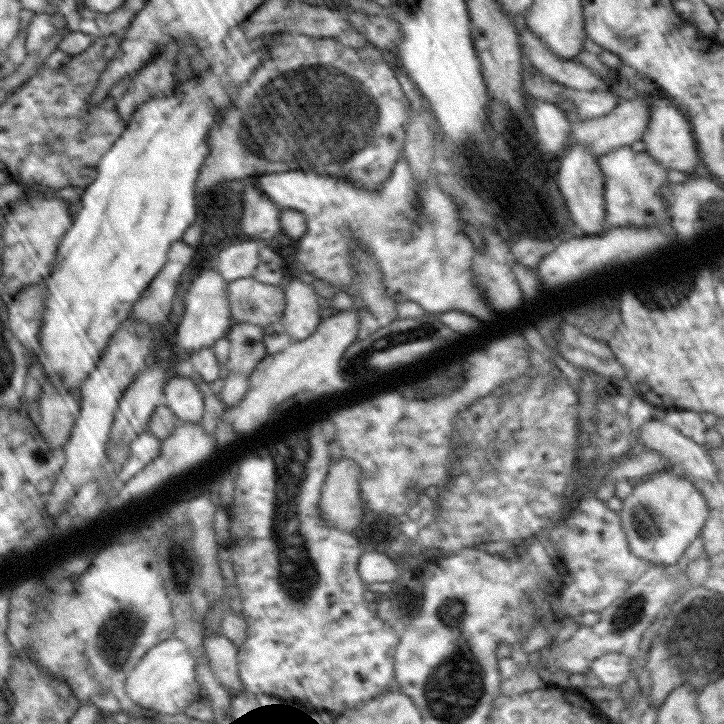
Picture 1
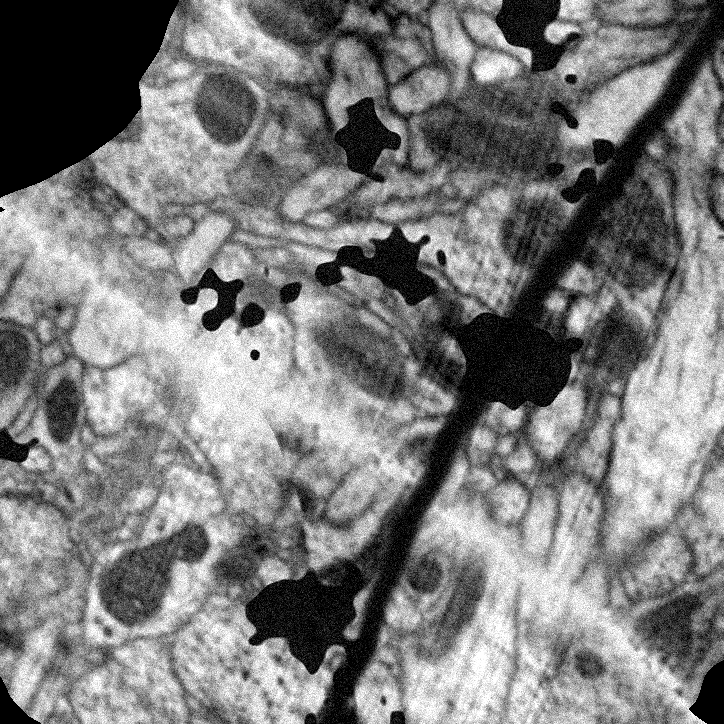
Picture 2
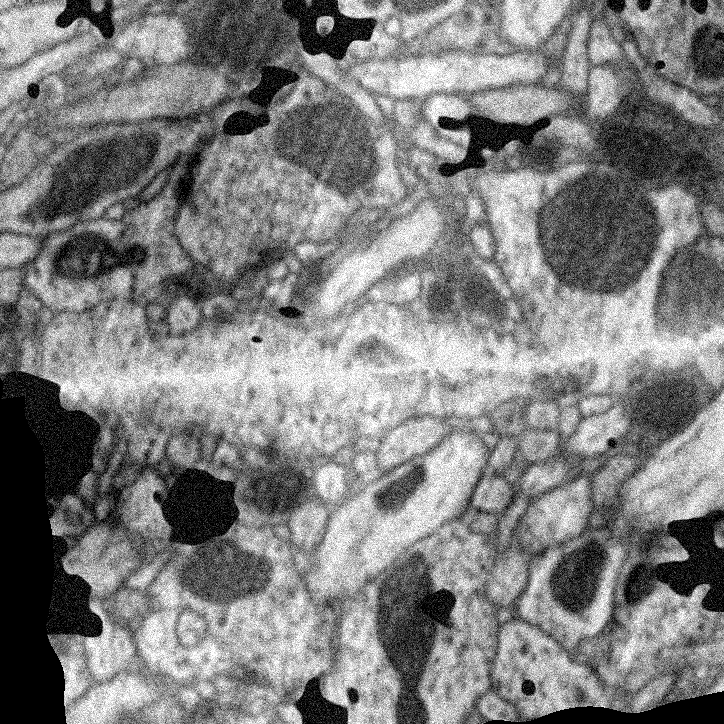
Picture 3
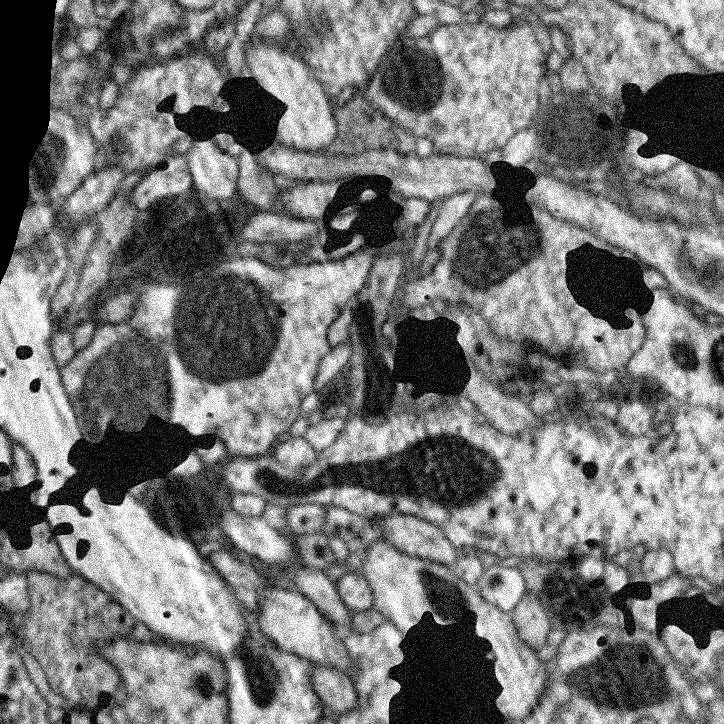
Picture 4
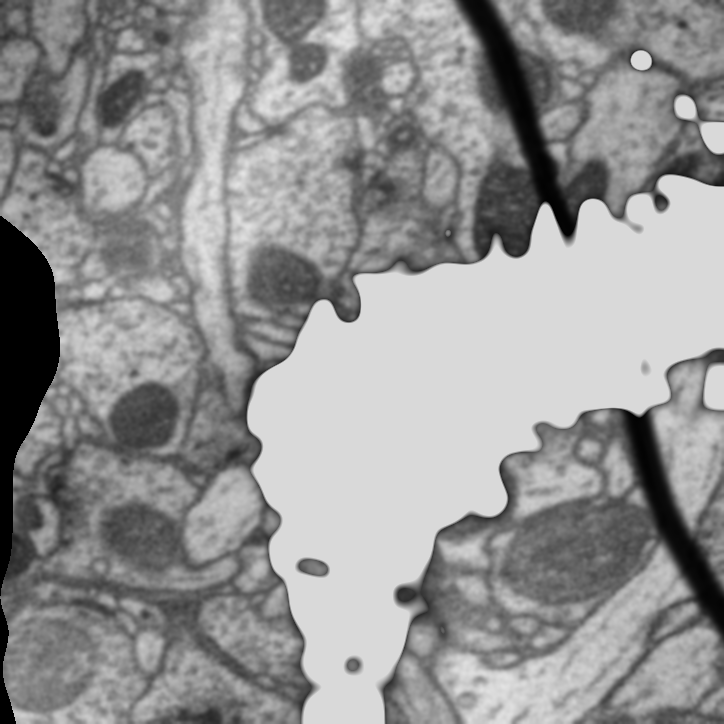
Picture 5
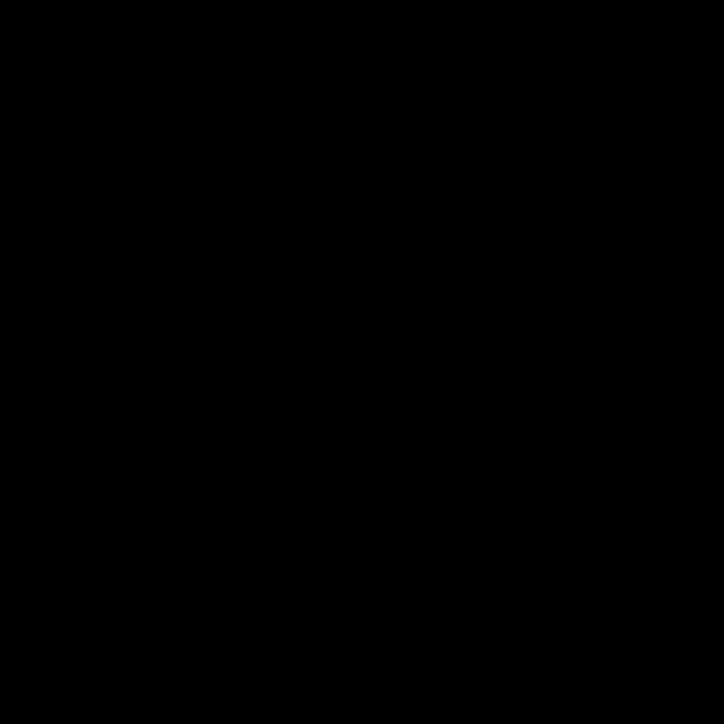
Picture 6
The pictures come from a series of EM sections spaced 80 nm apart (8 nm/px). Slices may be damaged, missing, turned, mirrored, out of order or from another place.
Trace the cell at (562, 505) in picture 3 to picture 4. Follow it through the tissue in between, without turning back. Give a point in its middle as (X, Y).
(288, 619)

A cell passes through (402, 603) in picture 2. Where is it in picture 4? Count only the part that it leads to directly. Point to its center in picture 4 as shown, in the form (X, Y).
(532, 622)

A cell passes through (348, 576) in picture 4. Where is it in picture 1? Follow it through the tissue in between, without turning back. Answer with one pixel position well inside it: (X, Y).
(183, 397)

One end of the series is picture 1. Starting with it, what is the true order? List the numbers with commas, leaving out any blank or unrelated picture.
1, 2, 5, 4, 3

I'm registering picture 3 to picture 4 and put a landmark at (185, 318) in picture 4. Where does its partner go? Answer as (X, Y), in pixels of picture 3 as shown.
(637, 224)

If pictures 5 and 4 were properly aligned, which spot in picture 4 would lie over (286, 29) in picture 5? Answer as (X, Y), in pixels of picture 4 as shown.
(721, 345)

